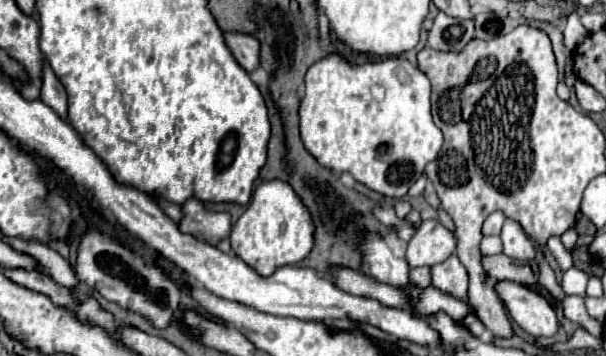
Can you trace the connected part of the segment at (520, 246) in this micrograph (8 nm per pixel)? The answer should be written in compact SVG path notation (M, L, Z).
M506 219L502 227L502 245L504 245L504 255L508 257L534 257L534 247L524 235L524 229L520 227L518 221Z

